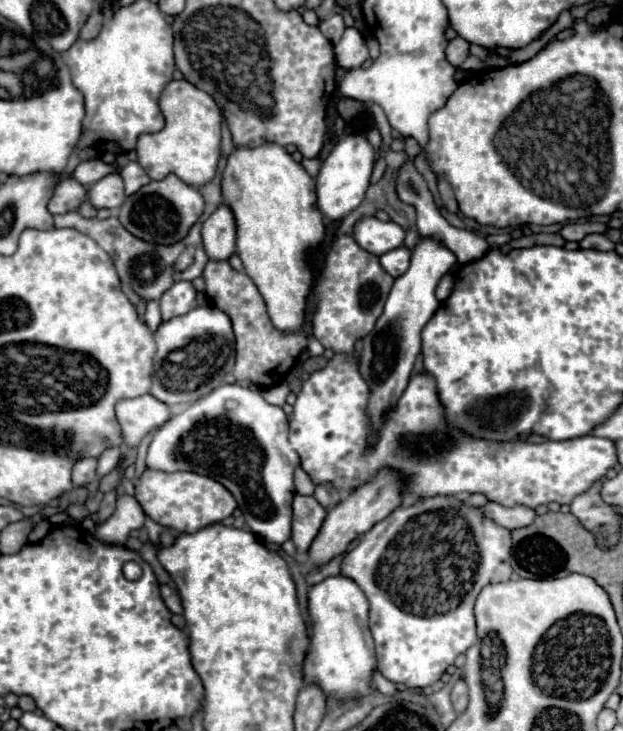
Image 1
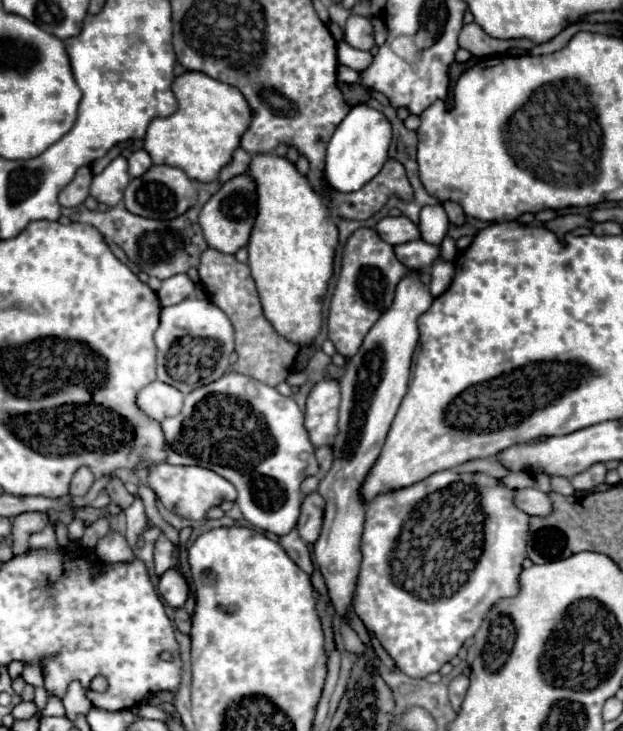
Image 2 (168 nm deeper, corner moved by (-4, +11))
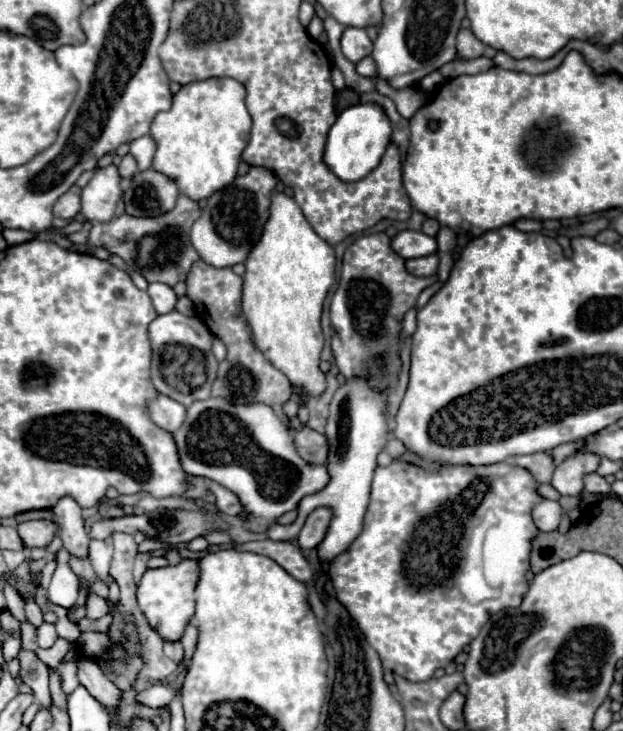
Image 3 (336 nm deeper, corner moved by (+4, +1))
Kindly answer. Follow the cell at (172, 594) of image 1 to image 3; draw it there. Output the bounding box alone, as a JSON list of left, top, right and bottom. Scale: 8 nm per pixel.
[138,559,196,639]

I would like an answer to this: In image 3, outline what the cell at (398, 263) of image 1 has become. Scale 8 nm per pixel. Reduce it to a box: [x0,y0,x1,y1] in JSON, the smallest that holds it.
[406,255,438,277]

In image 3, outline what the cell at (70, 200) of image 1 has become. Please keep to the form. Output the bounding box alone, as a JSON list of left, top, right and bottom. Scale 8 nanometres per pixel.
[54,185,80,219]

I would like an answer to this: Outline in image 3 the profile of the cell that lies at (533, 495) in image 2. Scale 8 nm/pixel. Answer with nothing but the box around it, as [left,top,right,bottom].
[532,499,562,531]

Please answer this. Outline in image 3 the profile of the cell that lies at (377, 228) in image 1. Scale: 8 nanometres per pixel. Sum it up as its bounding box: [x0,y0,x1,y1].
[390,231,436,259]

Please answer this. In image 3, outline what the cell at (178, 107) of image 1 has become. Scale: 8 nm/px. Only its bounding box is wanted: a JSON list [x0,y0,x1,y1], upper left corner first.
[150,77,252,201]

